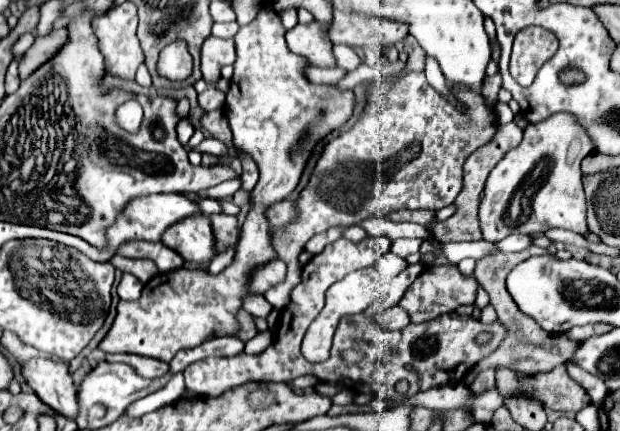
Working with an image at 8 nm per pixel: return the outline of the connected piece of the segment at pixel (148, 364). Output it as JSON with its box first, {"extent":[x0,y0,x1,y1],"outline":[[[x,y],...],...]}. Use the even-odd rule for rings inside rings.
{"extent":[107,355,169,377],"outline":[[[107,355],[107,361],[109,363],[115,363],[115,361],[127,363],[141,377],[161,377],[169,371],[165,361],[159,361],[153,357],[141,357],[141,355]]]}

